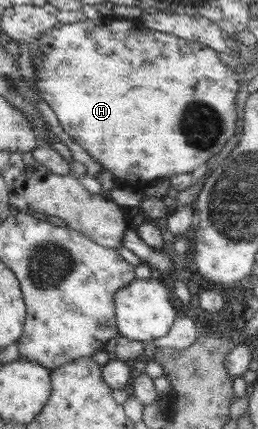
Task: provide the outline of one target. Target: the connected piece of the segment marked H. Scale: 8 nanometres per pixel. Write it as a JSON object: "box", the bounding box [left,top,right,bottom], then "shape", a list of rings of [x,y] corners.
{"box":[36,17,242,185],"shape":[[[103,17],[99,19],[85,19],[76,23],[57,23],[51,30],[41,35],[39,39],[40,59],[36,60],[37,70],[36,85],[41,97],[49,104],[50,108],[64,129],[64,132],[74,139],[96,162],[109,170],[115,177],[123,182],[136,185],[137,182],[150,182],[163,177],[171,178],[176,174],[195,173],[201,171],[205,162],[219,154],[227,140],[237,132],[237,92],[241,90],[242,74],[233,70],[219,58],[218,51],[201,41],[185,40],[180,36],[167,33],[163,30],[145,27],[140,20],[119,19]]]}

